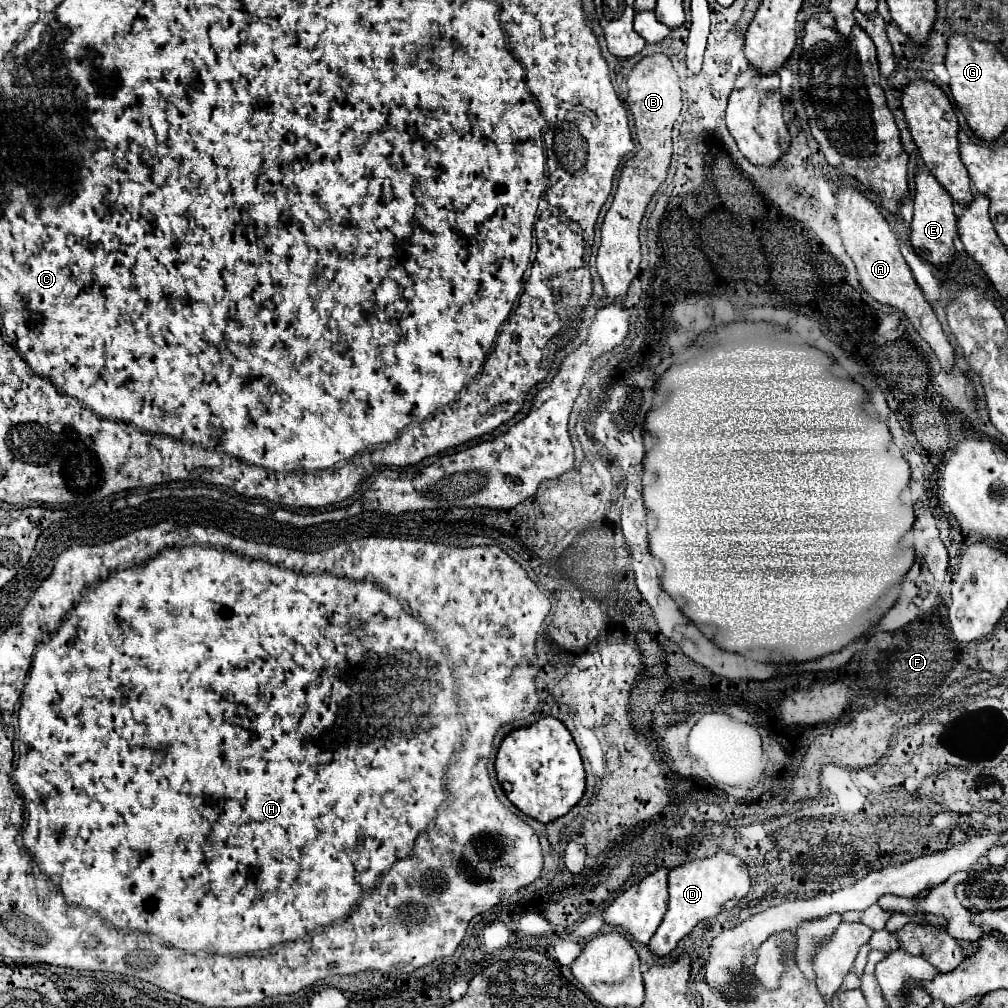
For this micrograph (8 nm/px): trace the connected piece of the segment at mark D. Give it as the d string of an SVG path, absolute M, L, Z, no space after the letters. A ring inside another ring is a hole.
M719 852L711 858L685 862L679 868L673 868L669 872L669 910L665 914L663 924L655 932L655 936L649 942L649 950L655 956L667 956L679 940L683 940L697 922L711 918L719 914L721 910L731 910L739 904L739 900L749 892L751 880L747 874L747 866L733 854ZM731 900L731 906L723 906Z

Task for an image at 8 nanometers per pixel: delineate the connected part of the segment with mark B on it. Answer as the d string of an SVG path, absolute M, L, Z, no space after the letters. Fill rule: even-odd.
M653 54L633 66L629 80L627 106L635 120L639 152L625 164L613 204L601 226L601 246L597 270L605 286L605 302L621 302L631 280L639 274L639 224L655 190L665 182L671 162L671 130L681 112L681 88L677 72L665 54Z

